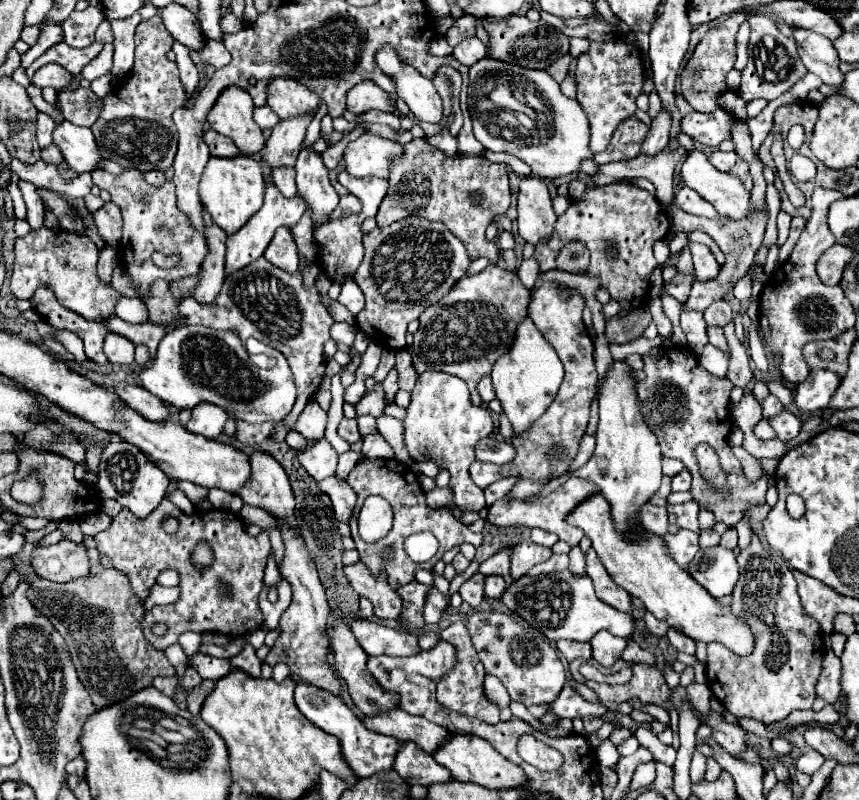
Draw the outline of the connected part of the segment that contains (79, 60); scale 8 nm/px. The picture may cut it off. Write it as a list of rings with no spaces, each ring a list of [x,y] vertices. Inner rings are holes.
[[[94,41],[92,45],[88,45],[88,47],[84,47],[84,49],[76,49],[76,47],[70,47],[70,45],[66,45],[66,43],[58,43],[58,45],[54,45],[54,47],[50,47],[44,55],[40,55],[40,57],[26,69],[26,74],[31,80],[34,73],[38,71],[40,67],[44,67],[44,65],[48,65],[48,63],[56,63],[56,65],[64,67],[71,75],[80,75],[82,67],[84,67],[86,63],[90,63],[94,57],[98,57],[98,53],[102,51],[102,47],[104,47],[104,45],[102,45],[102,43],[96,43],[96,41]]]

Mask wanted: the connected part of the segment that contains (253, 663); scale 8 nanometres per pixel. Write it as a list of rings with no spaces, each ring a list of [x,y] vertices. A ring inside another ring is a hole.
[[[248,641],[244,645],[244,651],[238,657],[230,659],[230,665],[232,665],[232,669],[248,673],[250,677],[260,677],[260,665],[262,665],[262,661],[256,657],[256,651],[254,651],[254,647]]]

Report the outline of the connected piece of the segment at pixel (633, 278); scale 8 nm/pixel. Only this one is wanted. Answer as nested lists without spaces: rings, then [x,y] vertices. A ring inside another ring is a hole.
[[[616,183],[608,187],[586,189],[582,197],[572,199],[568,211],[558,217],[556,233],[544,245],[536,245],[534,259],[540,265],[540,273],[556,269],[556,257],[560,249],[570,241],[582,241],[590,251],[590,263],[586,267],[586,275],[598,277],[600,289],[606,289],[612,299],[620,303],[620,315],[630,315],[638,311],[648,301],[650,291],[650,273],[658,267],[652,245],[658,239],[664,239],[670,231],[668,215],[660,209],[654,195],[648,191],[630,185]],[[606,243],[616,243],[618,259],[606,259]]]

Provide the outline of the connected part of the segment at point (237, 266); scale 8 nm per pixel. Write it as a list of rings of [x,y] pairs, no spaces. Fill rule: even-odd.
[[[276,185],[266,187],[266,195],[264,195],[264,205],[262,209],[250,217],[250,221],[234,235],[228,235],[228,251],[226,251],[226,277],[248,267],[252,261],[256,261],[258,257],[264,255],[266,247],[270,245],[274,231],[278,227],[294,227],[298,223],[298,219],[304,213],[304,201],[300,201],[298,197],[292,197],[292,201],[288,201],[286,197],[280,197],[280,191],[276,189]]]

